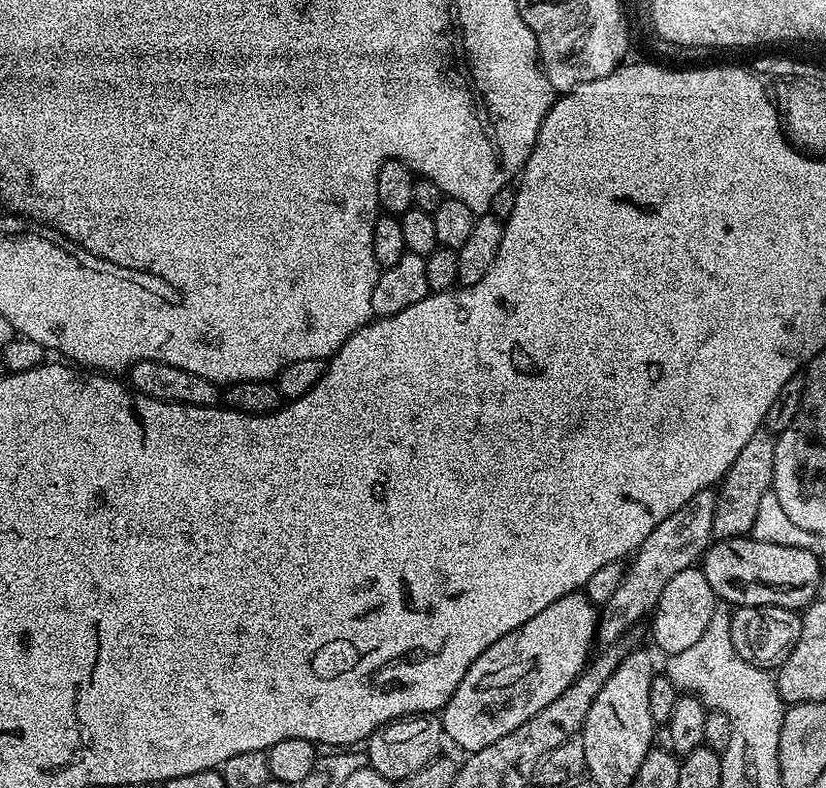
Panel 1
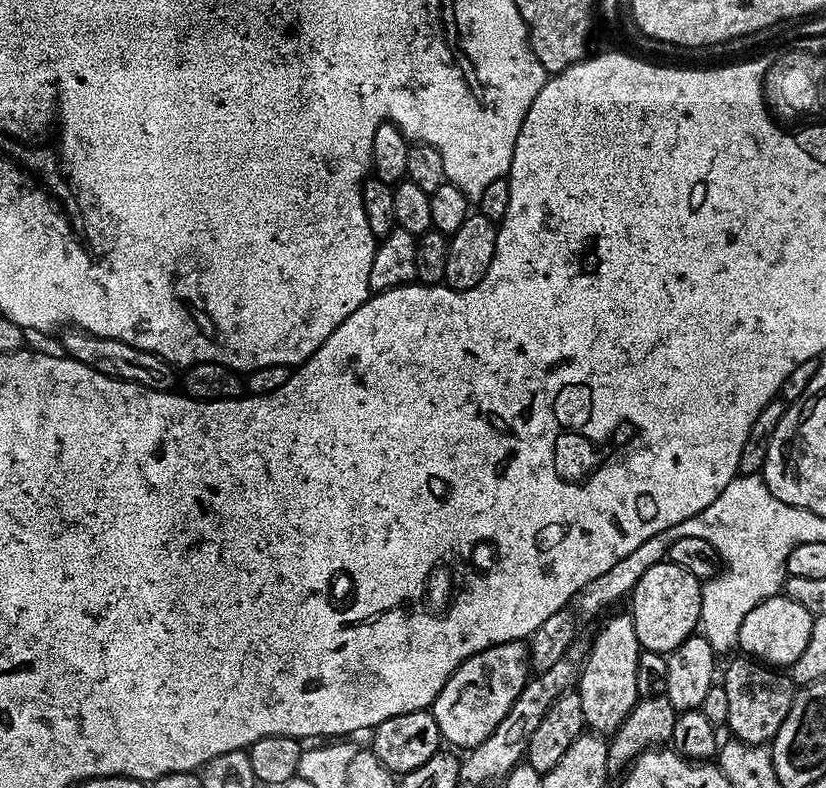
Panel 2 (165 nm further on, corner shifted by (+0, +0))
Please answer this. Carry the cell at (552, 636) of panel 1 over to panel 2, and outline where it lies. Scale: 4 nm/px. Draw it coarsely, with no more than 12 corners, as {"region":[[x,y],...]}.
{"region":[[529,645],[463,660],[430,709],[441,737],[471,750],[529,679]]}

